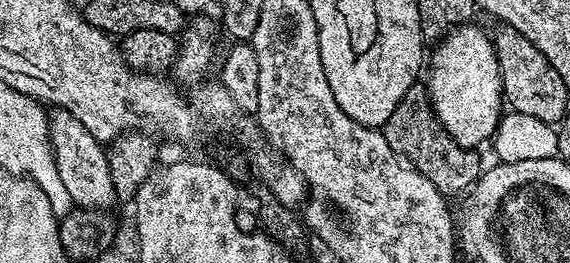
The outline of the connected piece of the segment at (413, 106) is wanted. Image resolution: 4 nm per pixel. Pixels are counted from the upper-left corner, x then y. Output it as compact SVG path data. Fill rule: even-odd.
M415 84L412 88L408 88L400 104L396 104L392 116L388 116L388 120L380 129L384 140L388 140L388 144L397 152L399 158L410 162L414 165L414 169L428 176L428 180L436 184L441 194L461 195L478 181L480 169L478 170L478 158L474 155L477 153L456 144L456 140L448 136L444 124L440 124L440 120L434 114L430 91L425 85Z

